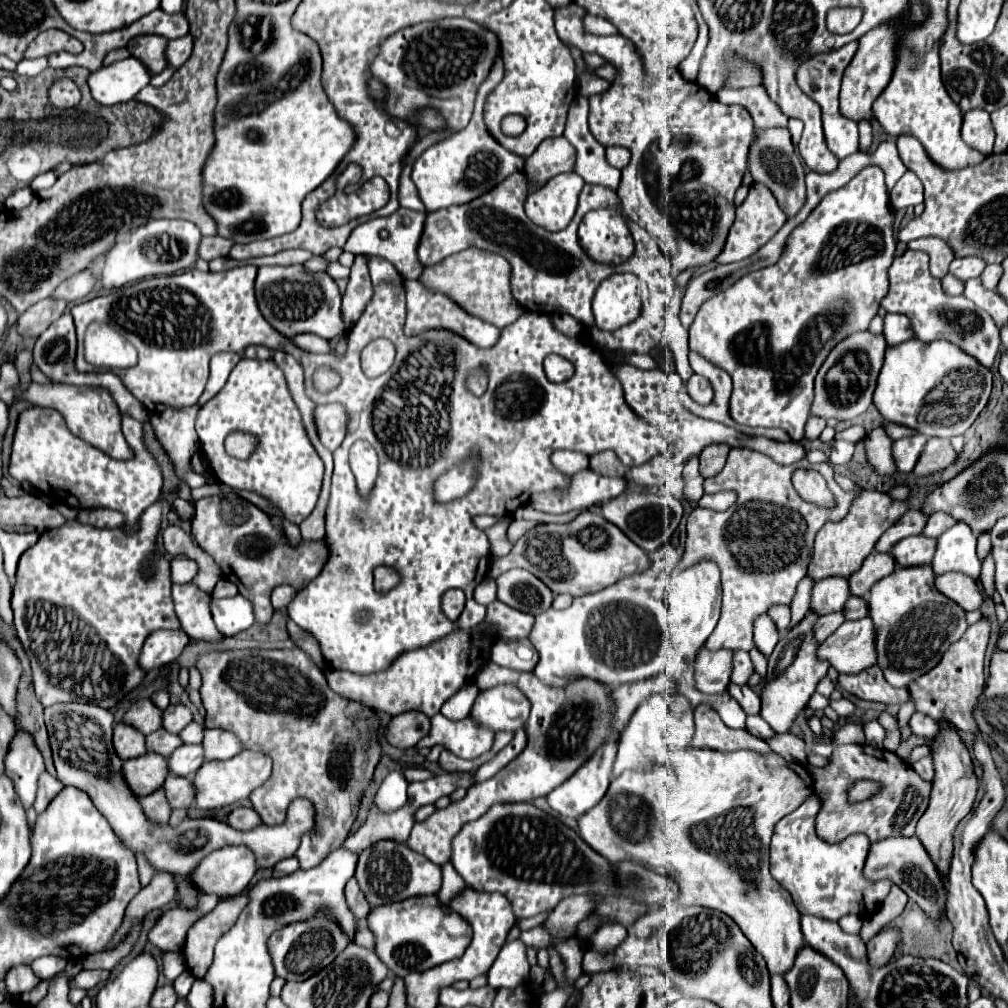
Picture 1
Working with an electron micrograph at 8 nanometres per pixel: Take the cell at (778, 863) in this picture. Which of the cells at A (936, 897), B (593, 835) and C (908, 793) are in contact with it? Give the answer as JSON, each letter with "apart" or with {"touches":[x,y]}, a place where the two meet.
{"A":{"touches":[866,877]},"B":{"touches":[768,856]},"C":{"touches":[841,838]}}

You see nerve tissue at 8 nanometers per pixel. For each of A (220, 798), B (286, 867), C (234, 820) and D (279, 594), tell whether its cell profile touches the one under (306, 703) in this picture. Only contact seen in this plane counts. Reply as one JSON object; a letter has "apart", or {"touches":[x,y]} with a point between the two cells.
{"A":{"touches":[271,767]},"B":{"touches":[298,861]},"C":{"touches":[258,814]},"D":"apart"}

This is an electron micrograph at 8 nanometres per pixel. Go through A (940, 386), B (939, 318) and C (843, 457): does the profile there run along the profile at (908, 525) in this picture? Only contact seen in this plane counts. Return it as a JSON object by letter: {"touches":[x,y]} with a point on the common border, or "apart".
{"A":"apart","B":"apart","C":"apart"}

